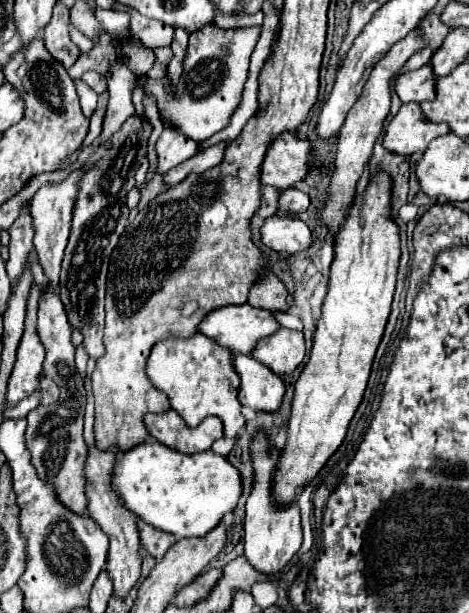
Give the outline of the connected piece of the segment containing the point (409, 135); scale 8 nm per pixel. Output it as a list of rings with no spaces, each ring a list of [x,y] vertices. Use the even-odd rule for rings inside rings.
[[[409,102],[409,104],[403,104],[401,110],[395,114],[395,118],[389,122],[383,146],[391,152],[405,154],[405,156],[411,156],[417,152],[423,154],[431,140],[449,132],[451,128],[447,124],[431,122],[423,114],[417,102]]]

